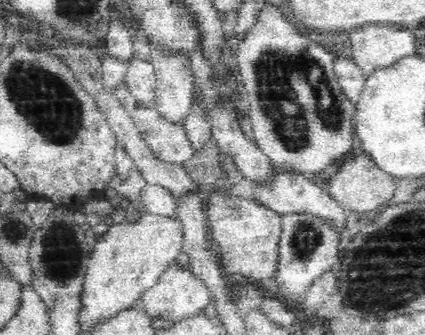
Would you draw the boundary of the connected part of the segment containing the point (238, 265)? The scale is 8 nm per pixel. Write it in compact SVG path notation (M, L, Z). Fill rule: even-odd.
M227 190L211 194L206 204L208 225L219 242L219 266L225 275L243 274L248 279L264 281L274 278L279 270L282 215L255 201L231 196Z

